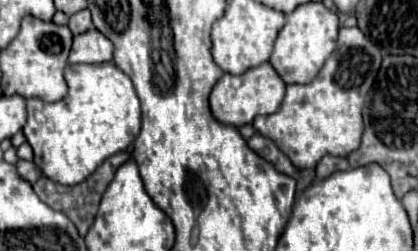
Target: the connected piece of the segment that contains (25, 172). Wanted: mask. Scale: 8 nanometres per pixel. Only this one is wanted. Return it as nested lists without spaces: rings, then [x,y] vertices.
[[[19,160],[19,162],[17,162],[17,170],[19,170],[21,178],[29,180],[31,184],[33,184],[33,182],[37,182],[37,180],[39,180],[39,176],[41,176],[41,170],[39,170],[33,162],[27,162],[27,160]]]

